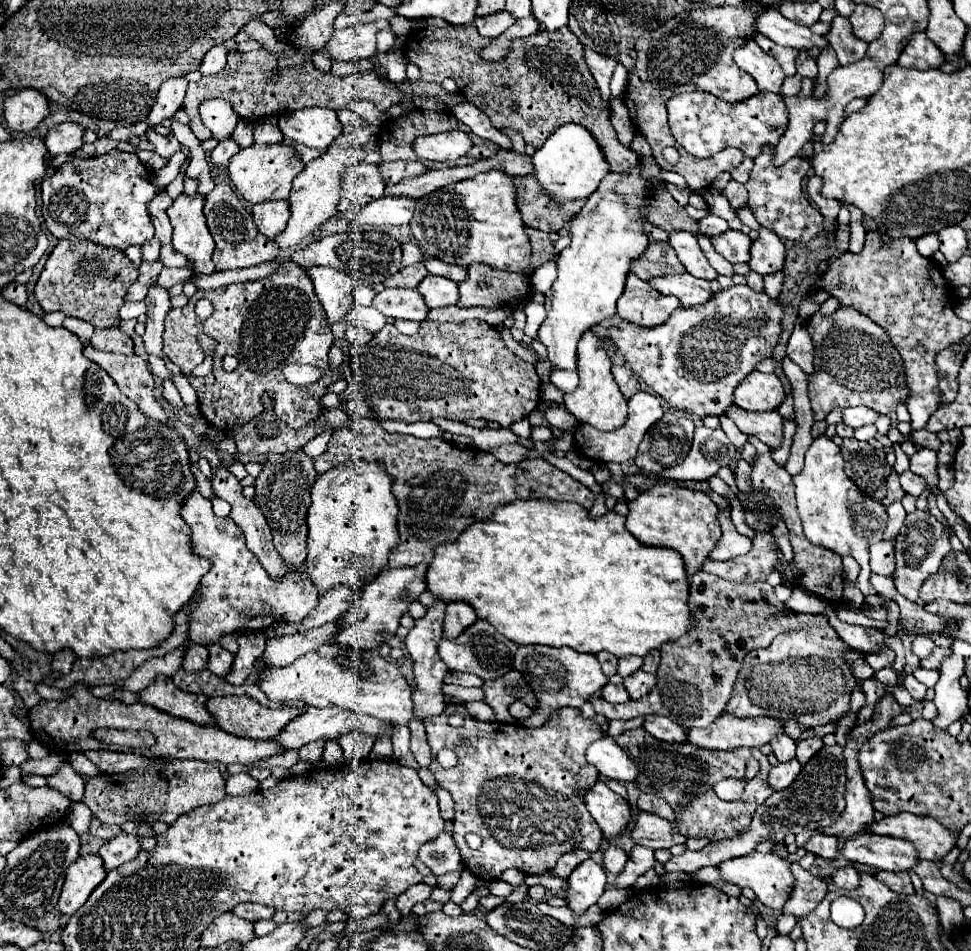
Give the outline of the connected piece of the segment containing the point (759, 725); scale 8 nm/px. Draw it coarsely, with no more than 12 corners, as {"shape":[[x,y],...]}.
{"shape":[[723,713],[689,743],[723,751],[761,747],[783,731],[773,717]]}

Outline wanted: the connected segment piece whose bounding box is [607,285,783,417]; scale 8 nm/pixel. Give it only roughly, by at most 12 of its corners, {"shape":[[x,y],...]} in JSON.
{"shape":[[747,285],[607,339],[673,409],[723,415],[781,335]]}

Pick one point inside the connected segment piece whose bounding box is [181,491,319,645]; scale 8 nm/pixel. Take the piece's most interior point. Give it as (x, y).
(237, 594)

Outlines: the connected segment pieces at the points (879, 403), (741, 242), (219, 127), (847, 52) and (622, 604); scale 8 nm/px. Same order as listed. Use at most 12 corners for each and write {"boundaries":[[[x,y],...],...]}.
{"boundaries":[[[851,307],[807,319],[815,421],[909,397],[887,331]],[[729,229],[711,237],[729,263],[747,263],[751,241]],[[207,99],[201,119],[219,141],[233,133],[239,115],[223,99]],[[843,15],[833,19],[827,41],[839,65],[863,59],[867,43],[853,39]],[[515,501],[427,591],[517,645],[645,657],[691,627],[679,553]]]}

